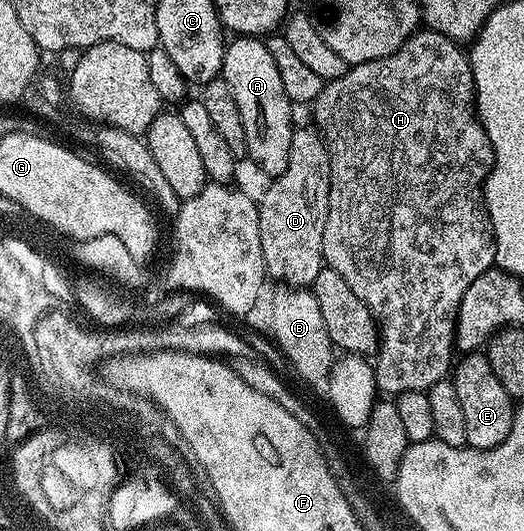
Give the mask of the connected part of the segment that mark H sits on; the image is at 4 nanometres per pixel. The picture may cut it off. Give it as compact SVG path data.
M415 31L392 55L367 59L359 65L349 66L346 73L340 79L325 82L320 95L312 102L315 121L313 121L313 124L316 126L318 132L322 134L322 140L326 143L326 150L330 153L330 194L328 195L328 219L324 223L324 235L322 236L322 260L328 268L336 271L336 275L340 275L340 279L344 279L344 283L348 283L348 287L352 287L352 292L356 295L356 299L363 301L368 307L368 311L372 311L374 321L378 324L378 352L373 354L372 357L374 381L378 384L379 390L386 395L397 395L407 393L408 391L416 391L417 393L429 391L437 381L447 380L448 374L452 369L450 352L453 354L456 349L454 344L454 328L456 327L456 319L458 318L460 299L464 299L464 291L468 291L468 287L472 287L472 283L476 283L476 279L480 279L480 275L484 275L484 271L488 271L494 265L494 232L490 226L490 216L486 210L486 199L484 196L486 179L490 175L491 167L494 166L494 148L476 112L474 103L474 76L472 75L470 58L467 50L459 42L453 41L450 37L445 37L443 33L433 31L422 32Z

